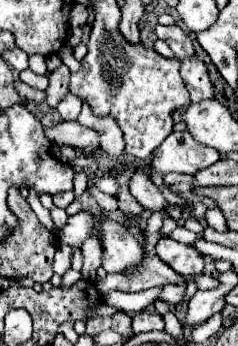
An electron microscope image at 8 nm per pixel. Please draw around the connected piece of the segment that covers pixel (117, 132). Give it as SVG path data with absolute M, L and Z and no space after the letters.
M82 103L82 113L78 117L78 123L82 123L84 127L92 127L98 129L102 133L102 143L100 147L114 159L120 159L126 155L126 143L122 139L122 129L116 123L116 119L110 119L110 115L102 117L102 115L94 115L88 103Z

